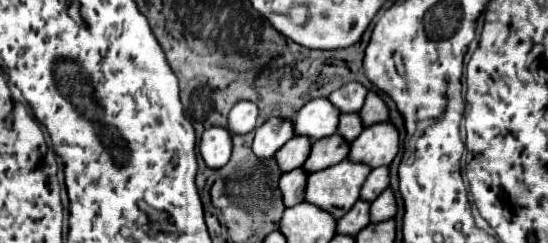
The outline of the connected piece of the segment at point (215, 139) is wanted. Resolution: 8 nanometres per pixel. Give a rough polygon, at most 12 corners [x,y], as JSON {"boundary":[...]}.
{"boundary":[[211,126],[201,136],[199,152],[209,168],[231,158],[229,130]]}

